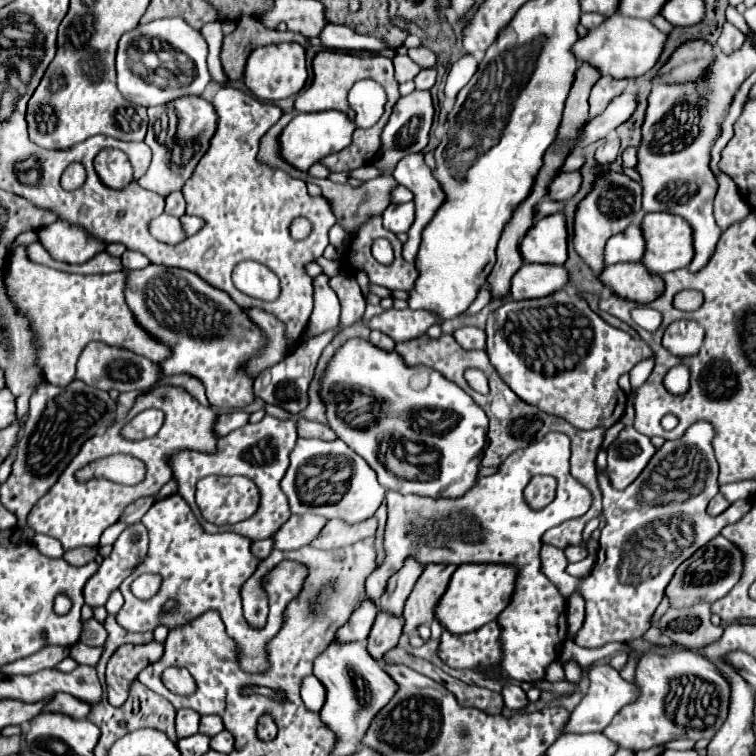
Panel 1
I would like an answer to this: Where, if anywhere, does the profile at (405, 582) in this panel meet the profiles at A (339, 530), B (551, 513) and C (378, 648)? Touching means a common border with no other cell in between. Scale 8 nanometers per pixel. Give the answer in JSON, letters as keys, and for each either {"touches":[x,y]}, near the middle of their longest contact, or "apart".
{"A":"apart","B":{"touches":[397,571]},"C":{"touches":[391,613]}}

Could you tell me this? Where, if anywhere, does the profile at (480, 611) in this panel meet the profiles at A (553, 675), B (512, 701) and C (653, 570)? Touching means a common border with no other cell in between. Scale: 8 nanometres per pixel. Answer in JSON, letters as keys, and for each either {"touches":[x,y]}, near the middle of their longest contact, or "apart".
{"A":"apart","B":"apart","C":"apart"}

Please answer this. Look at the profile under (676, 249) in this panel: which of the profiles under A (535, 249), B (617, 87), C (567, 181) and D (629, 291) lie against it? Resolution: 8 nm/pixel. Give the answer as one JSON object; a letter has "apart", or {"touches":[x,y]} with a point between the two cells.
{"A":"apart","B":"apart","C":"apart","D":{"touches":[649,270]}}

